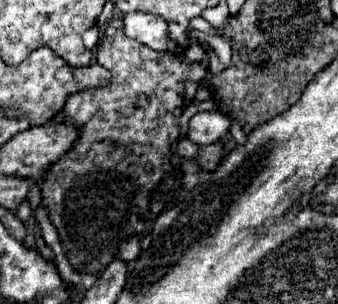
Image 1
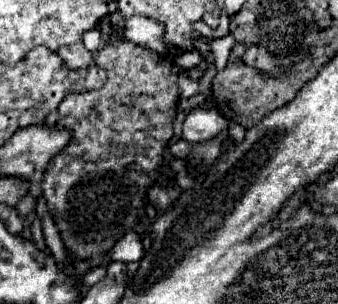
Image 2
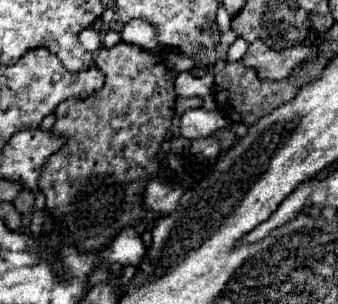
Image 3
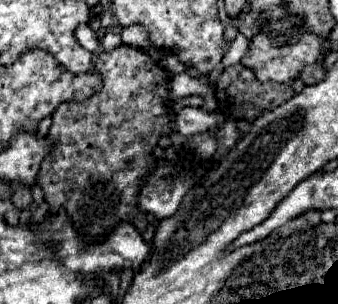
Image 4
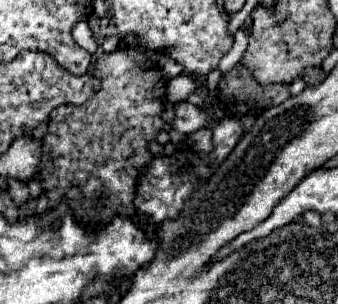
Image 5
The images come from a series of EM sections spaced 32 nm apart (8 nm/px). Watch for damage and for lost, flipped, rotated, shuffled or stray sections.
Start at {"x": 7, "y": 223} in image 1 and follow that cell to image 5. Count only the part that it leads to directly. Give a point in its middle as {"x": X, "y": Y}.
{"x": 1, "y": 203}

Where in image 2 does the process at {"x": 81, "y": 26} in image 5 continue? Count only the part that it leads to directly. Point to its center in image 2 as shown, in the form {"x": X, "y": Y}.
{"x": 92, "y": 40}

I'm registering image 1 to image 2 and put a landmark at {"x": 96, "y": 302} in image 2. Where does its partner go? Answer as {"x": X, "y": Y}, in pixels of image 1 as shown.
{"x": 95, "y": 302}

